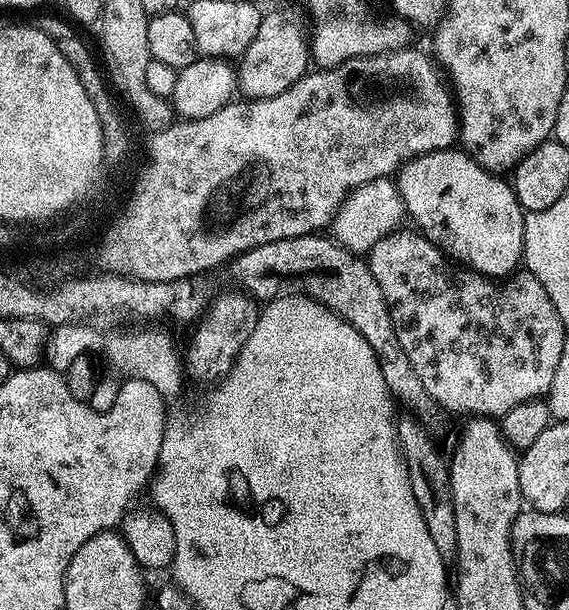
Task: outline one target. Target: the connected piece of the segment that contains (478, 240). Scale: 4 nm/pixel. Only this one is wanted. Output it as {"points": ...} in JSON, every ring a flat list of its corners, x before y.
{"points":[[450,148,447,150,436,150,435,152,427,152,421,154,417,158,411,158,395,175,397,191,405,205,405,213,411,219,412,225,416,227,420,233,425,235,425,239,431,244,435,244,439,249,446,254,454,263,460,264,462,267,470,270,476,270,478,274,484,274,485,277,494,280,504,280,514,273,522,265,523,255,525,252,525,215,526,211,522,210,517,193,513,190,512,185,508,181,505,182,504,177,498,176,492,170,483,169,474,158,470,158,461,148]]}

